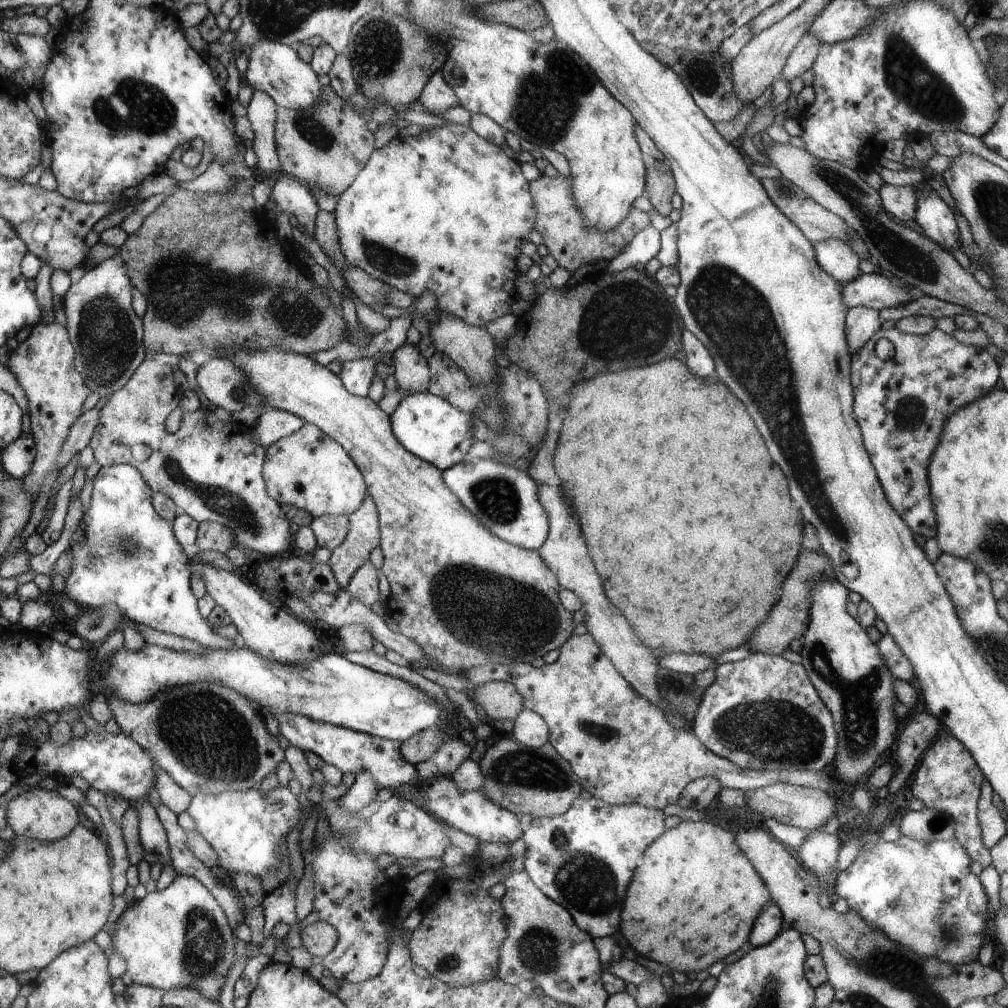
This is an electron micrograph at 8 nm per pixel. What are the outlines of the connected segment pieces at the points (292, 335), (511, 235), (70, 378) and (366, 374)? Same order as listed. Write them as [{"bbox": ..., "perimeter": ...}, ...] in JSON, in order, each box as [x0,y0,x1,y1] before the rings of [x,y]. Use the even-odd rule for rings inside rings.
[{"bbox":[119,153,350,356],"perimeter":[[[244,153],[238,156],[232,162],[223,163],[224,170],[234,176],[238,180],[236,186],[232,186],[232,190],[222,192],[222,194],[208,194],[208,192],[198,192],[190,190],[178,190],[172,195],[168,195],[166,199],[146,218],[142,225],[134,233],[128,235],[127,242],[122,245],[119,250],[120,258],[126,270],[128,270],[128,278],[146,297],[147,306],[144,311],[143,320],[143,340],[144,348],[147,352],[161,352],[171,355],[180,356],[196,350],[196,348],[211,348],[216,351],[220,348],[248,348],[248,350],[268,350],[268,348],[286,348],[298,354],[312,356],[320,350],[330,350],[341,342],[348,342],[350,338],[350,330],[342,318],[342,309],[336,308],[330,298],[324,294],[321,288],[312,278],[310,267],[303,263],[296,253],[297,245],[293,240],[284,240],[280,238],[276,231],[276,225],[270,222],[263,207],[255,204],[252,196],[254,184],[259,181],[260,175],[254,168],[250,168],[244,161]]]},{"bbox":[333,121,536,329],"perimeter":[[[451,121],[444,126],[427,127],[422,134],[415,136],[402,136],[398,134],[392,138],[386,146],[376,148],[367,165],[360,171],[350,188],[338,195],[338,201],[333,211],[336,217],[338,244],[342,250],[348,265],[364,270],[372,278],[387,284],[390,289],[408,292],[412,296],[420,297],[430,290],[434,292],[437,302],[437,311],[453,313],[466,324],[473,327],[488,329],[490,322],[498,316],[504,316],[510,312],[510,308],[504,308],[504,262],[506,262],[506,280],[514,280],[516,274],[516,252],[520,250],[522,242],[528,241],[530,232],[536,222],[536,204],[530,196],[529,182],[524,178],[522,164],[513,156],[509,156],[501,146],[496,146],[488,140],[478,136],[468,125],[459,125]]]},{"bbox":[8,322,91,499],"perimeter":[[[53,322],[49,325],[39,324],[33,327],[28,338],[20,343],[18,348],[10,353],[10,361],[8,368],[18,376],[22,388],[24,388],[24,394],[29,402],[29,414],[31,422],[31,430],[35,435],[36,446],[38,452],[36,453],[36,460],[34,468],[31,469],[31,473],[27,474],[24,479],[24,486],[28,490],[28,494],[32,494],[32,498],[37,499],[40,494],[40,488],[44,484],[44,478],[58,469],[58,456],[60,456],[60,450],[62,450],[62,444],[66,442],[68,438],[68,432],[70,432],[70,426],[76,422],[76,418],[84,412],[84,402],[91,393],[90,388],[84,384],[84,376],[78,374],[74,370],[74,349],[71,348],[70,336],[66,327]]]},{"bbox":[339,358,376,398],"perimeter":[[[373,358],[348,360],[342,364],[339,377],[349,392],[364,398],[368,397],[370,392],[374,370],[376,370],[376,362]]]}]

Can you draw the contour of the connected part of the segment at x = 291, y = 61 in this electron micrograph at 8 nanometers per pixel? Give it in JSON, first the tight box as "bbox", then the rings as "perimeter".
{"bbox":[244,40,322,110],"perimeter":[[[258,40],[248,52],[248,68],[244,74],[249,85],[256,91],[266,92],[279,107],[288,110],[312,110],[320,98],[322,88],[315,69],[305,63],[300,55],[288,45],[273,40]]]}

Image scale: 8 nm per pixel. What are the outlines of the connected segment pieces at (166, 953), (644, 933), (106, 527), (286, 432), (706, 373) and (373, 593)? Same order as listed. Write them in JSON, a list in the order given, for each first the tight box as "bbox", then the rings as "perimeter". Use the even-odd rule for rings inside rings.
[{"bbox":[110,875,236,1000],"perimeter":[[[179,875],[164,890],[146,893],[143,899],[128,904],[115,922],[115,930],[110,936],[110,945],[124,958],[125,973],[131,976],[133,982],[162,990],[196,988],[210,1000],[220,1000],[222,984],[236,958],[236,938],[226,913],[208,888],[192,876]]]},{"bbox":[620,821,771,973],"perimeter":[[[682,821],[659,837],[643,855],[624,898],[620,933],[638,955],[658,962],[671,971],[699,973],[714,962],[736,952],[751,934],[771,893],[755,866],[740,850],[734,834],[708,821]]]},{"bbox":[59,463,236,650],"perimeter":[[[122,463],[100,468],[93,479],[90,508],[84,512],[67,548],[72,558],[71,575],[59,581],[60,593],[82,608],[96,610],[104,604],[116,604],[128,623],[144,624],[163,633],[196,640],[203,648],[232,650],[236,641],[216,634],[209,620],[200,614],[199,598],[192,594],[194,575],[190,572],[190,558],[175,537],[171,522],[160,518],[154,510],[152,493],[135,466]]]},{"bbox":[252,408,304,448],"perimeter":[[[268,408],[264,414],[258,416],[252,428],[254,428],[254,442],[262,448],[274,444],[280,438],[290,436],[304,426],[304,420],[296,414],[289,413],[280,409]]]},{"bbox":[682,330,716,380],"perimeter":[[[684,330],[682,336],[684,350],[688,350],[688,368],[692,370],[692,374],[696,374],[698,378],[706,378],[706,380],[716,380],[716,366],[714,360],[710,356],[710,352],[704,348],[704,344],[698,340],[695,334],[688,330]]]},{"bbox":[345,561,380,606],"perimeter":[[[370,561],[366,562],[356,571],[356,574],[350,578],[345,589],[352,598],[362,602],[364,606],[372,606],[380,600],[379,575],[380,571],[373,566]]]}]

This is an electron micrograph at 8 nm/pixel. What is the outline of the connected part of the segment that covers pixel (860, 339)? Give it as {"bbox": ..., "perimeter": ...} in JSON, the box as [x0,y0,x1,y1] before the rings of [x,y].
{"bbox":[847,306,882,352],"perimeter":[[[856,306],[847,310],[848,350],[858,352],[882,327],[880,310],[868,306]]]}

